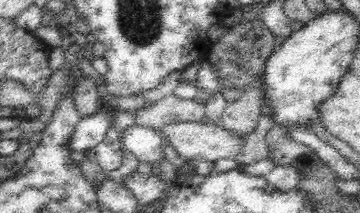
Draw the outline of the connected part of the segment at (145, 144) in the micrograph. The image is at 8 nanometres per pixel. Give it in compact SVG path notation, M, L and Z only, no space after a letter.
M131 124L121 130L125 151L135 154L141 162L161 162L164 157L164 135L159 129Z

